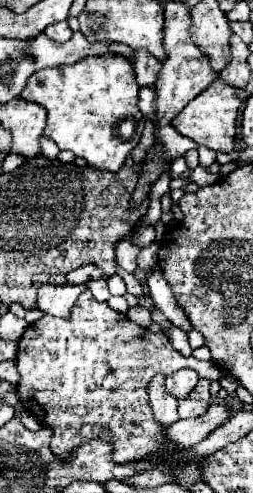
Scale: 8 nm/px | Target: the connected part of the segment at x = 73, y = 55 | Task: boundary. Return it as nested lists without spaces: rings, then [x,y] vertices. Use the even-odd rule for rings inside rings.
[[[39,33],[35,39],[27,45],[27,55],[35,61],[35,71],[47,69],[47,67],[59,67],[59,65],[71,65],[75,61],[81,61],[91,55],[105,55],[109,45],[103,43],[89,43],[83,33],[73,33],[73,37],[67,43],[55,43],[45,33]]]

